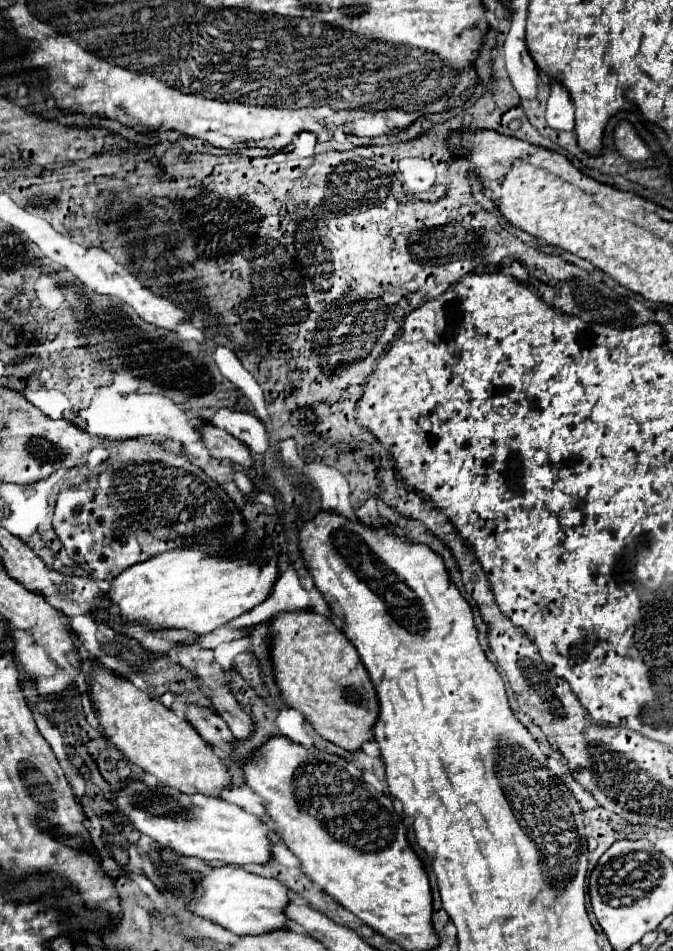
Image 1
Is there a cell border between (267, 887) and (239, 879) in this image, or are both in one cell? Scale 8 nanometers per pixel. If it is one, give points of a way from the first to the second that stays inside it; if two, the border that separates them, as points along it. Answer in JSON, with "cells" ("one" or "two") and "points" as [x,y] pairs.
{"cells":"one","points":[[253,884]]}

